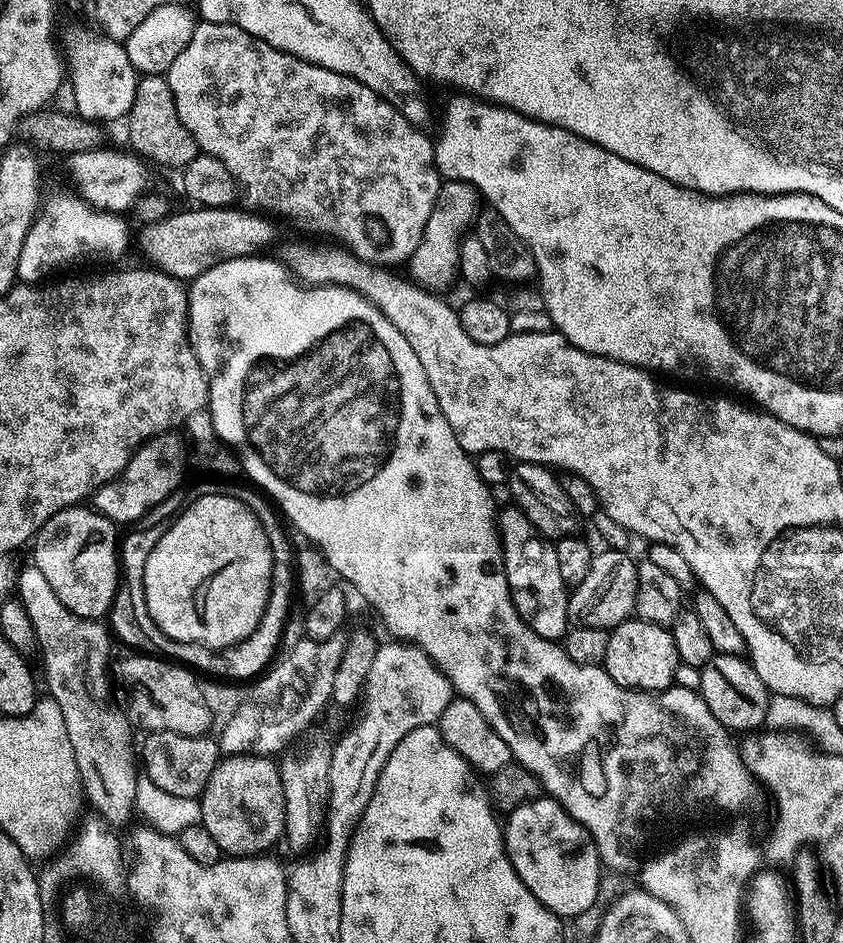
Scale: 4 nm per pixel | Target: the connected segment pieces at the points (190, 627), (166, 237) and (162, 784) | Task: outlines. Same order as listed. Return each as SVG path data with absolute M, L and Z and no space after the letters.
M206 494L205 497L193 499L188 505L190 505L189 508L172 525L169 523L165 527L162 538L158 538L154 550L150 550L150 558L146 558L146 566L144 567L146 606L150 618L156 623L156 632L159 635L162 634L161 637L178 642L194 642L209 650L228 648L231 644L236 644L239 640L244 640L250 634L254 634L254 630L266 610L268 594L274 587L274 581L271 580L272 572L274 573L272 547L267 541L266 532L260 525L259 519L238 498L223 496L222 494Z
M192 206L189 209L189 212L173 211L160 221L149 224L143 229L144 237L140 240L140 248L148 259L145 261L157 272L164 272L181 282L195 280L196 277L206 274L210 266L218 266L218 262L263 253L263 248L272 240L273 221L267 215L257 214L252 210L239 212L239 207L236 206Z
M149 732L144 736L142 772L151 778L154 786L178 798L197 798L203 792L210 774L214 774L222 759L219 743L211 735L187 737L185 734Z

